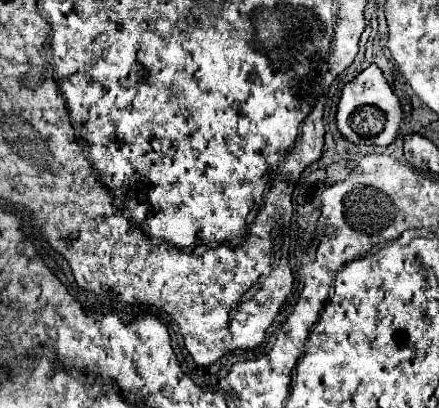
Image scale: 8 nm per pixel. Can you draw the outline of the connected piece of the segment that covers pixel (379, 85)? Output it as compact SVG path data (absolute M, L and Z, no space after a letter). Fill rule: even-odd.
M370 64L364 72L360 72L352 82L344 86L342 98L338 102L336 122L338 122L338 130L350 142L388 146L398 138L402 118L404 118L402 104L376 64Z

